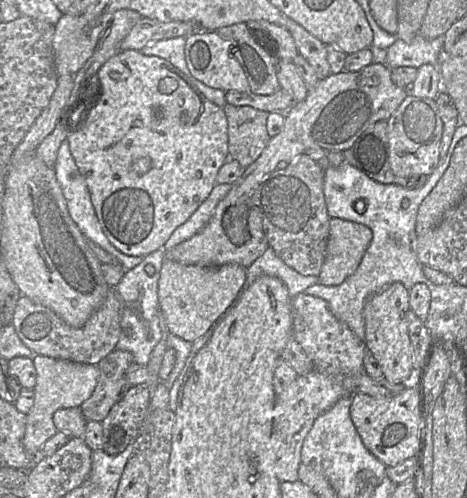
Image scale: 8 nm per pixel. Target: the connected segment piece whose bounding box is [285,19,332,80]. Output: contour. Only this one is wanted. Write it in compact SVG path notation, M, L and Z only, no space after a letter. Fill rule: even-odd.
M291 19L287 20L285 28L292 35L298 53L312 66L319 80L332 74L324 43Z

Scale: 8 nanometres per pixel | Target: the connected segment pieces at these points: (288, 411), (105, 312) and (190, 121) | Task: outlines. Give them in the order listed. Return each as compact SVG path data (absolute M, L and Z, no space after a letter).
M299 293L291 298L292 337L303 348L312 360L314 368L305 375L298 375L285 390L276 393L275 408L282 413L280 419L274 422L271 433L270 447L282 449L286 455L275 458L268 465L279 481L298 481L296 469L296 449L298 443L302 448L303 442L315 419L330 409L344 396L353 396L343 387L345 376L355 376L364 372L363 360L367 351L365 342L360 340L344 323L339 321L330 311L327 303L316 296Z
M110 289L102 305L79 328L66 324L51 309L26 296L21 296L11 324L22 343L36 355L98 365L104 357L116 349L122 331L121 313L122 302L115 289Z
M134 49L119 51L101 66L95 84L90 88L85 99L84 94L81 95L76 107L72 107L72 114L68 118L77 113L79 106L81 106L80 114L74 117L74 119L77 117L77 120L73 120L73 125L68 128L66 141L75 165L89 190L101 229L111 245L121 253L128 256L145 257L166 243L175 229L185 223L206 200L215 186L219 169L229 159L228 122L224 109L209 101L169 61L157 56L146 56L141 51Z

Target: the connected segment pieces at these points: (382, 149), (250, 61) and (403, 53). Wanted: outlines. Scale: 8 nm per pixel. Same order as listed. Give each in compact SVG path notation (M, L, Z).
M380 120L366 129L353 147L356 168L381 184L395 184L389 164L387 121Z
M246 23L234 24L228 27L220 28L216 31L197 31L197 32L217 32L217 34L220 37L232 43L231 52L233 56L239 61L241 67L243 68L243 71L249 83L249 89L251 93L256 94L256 95L268 96L268 95L272 95L276 93L277 91L281 89L278 79L277 79L277 73L276 73L276 65L277 65L278 59L274 56L274 50L271 50L269 47L265 49L264 47L259 45L255 41L252 35L252 32L250 31Z
M417 34L410 43L397 39L387 48L386 65L390 69L402 66L418 69L424 64L439 65L443 44L444 36L427 40Z

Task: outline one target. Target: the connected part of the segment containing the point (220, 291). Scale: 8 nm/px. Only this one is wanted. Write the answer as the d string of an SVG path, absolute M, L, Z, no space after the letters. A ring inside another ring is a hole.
M164 258L158 280L158 302L168 332L194 342L213 327L246 286L246 269L238 264L186 265Z

